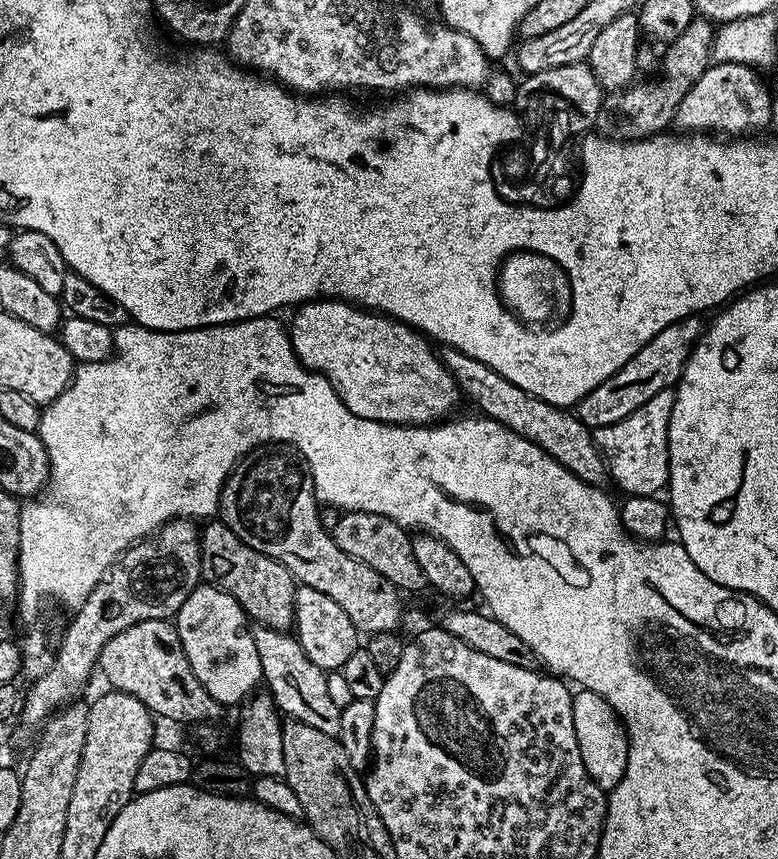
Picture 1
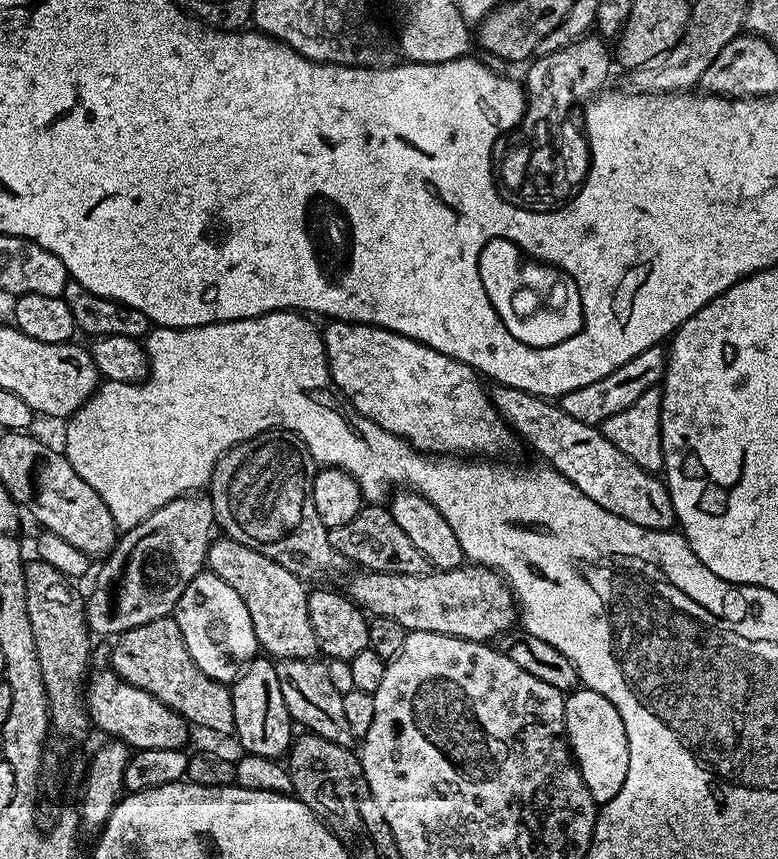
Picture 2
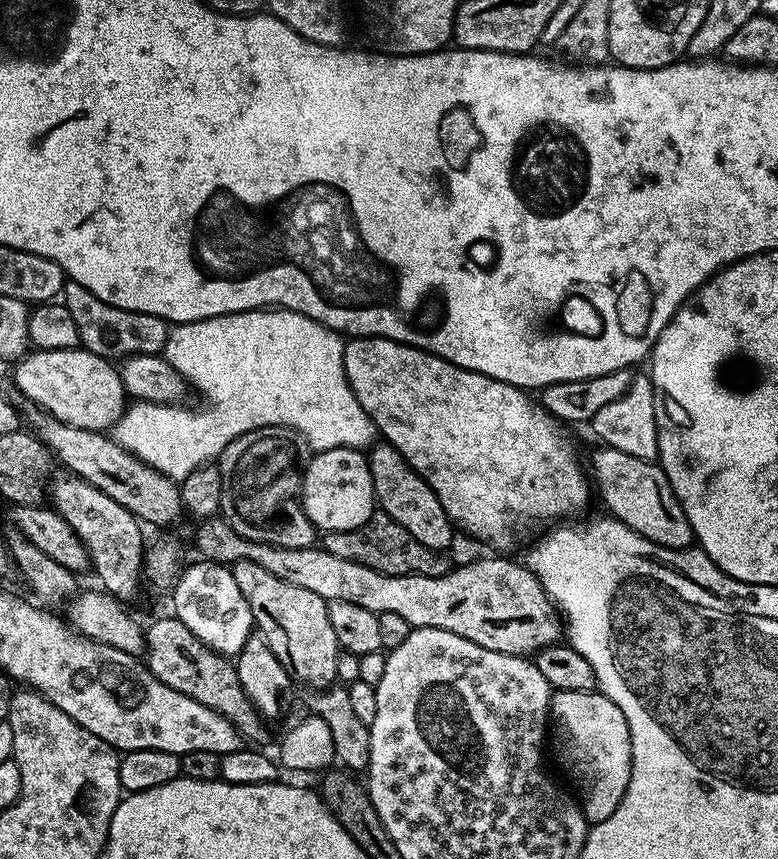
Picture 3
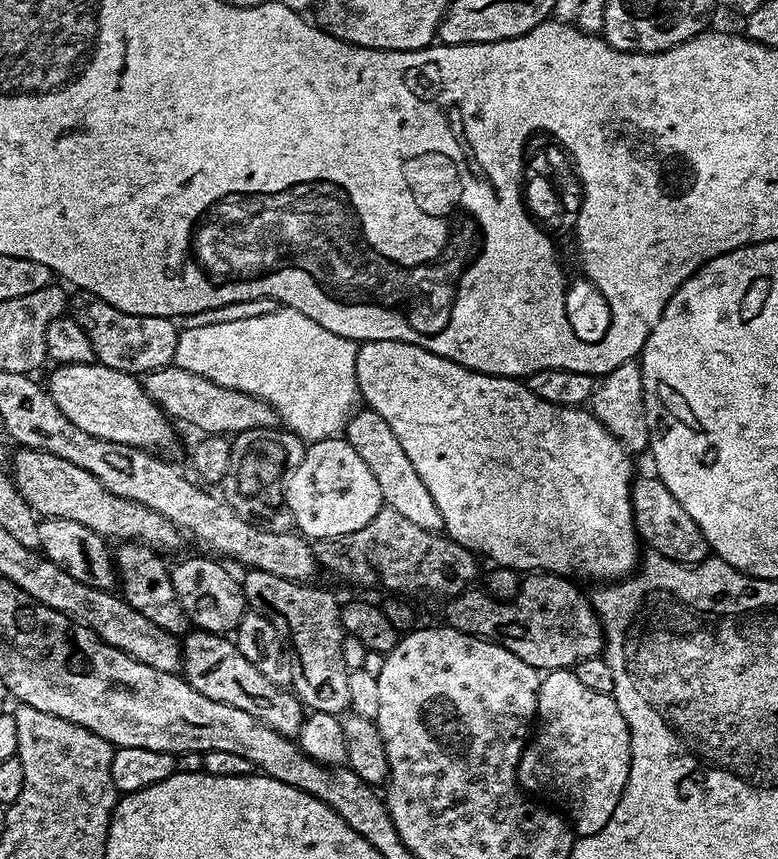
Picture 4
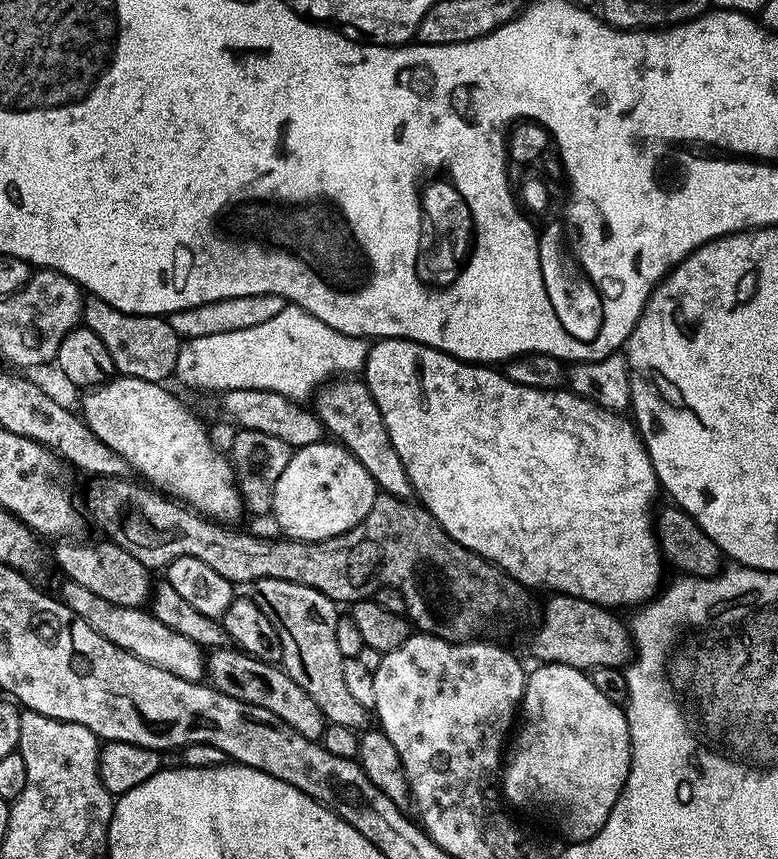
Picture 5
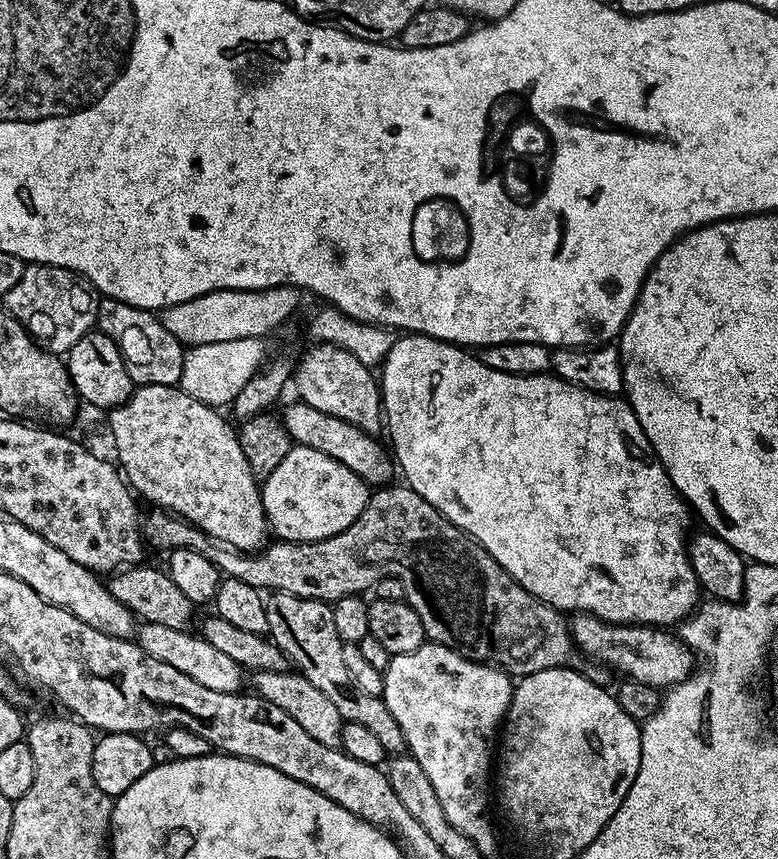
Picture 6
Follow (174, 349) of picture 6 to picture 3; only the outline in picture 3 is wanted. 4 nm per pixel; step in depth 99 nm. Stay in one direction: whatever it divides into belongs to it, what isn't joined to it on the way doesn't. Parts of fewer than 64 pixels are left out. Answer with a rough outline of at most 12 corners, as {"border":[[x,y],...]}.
{"border":[[65,283],[62,302],[88,352],[116,362],[160,354],[169,321]]}

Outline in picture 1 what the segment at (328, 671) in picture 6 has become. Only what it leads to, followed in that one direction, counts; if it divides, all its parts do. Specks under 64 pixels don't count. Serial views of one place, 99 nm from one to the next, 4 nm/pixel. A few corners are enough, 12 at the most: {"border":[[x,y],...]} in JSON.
{"border":[[224,523],[200,528],[203,583],[249,621],[294,624],[298,585],[286,566]]}

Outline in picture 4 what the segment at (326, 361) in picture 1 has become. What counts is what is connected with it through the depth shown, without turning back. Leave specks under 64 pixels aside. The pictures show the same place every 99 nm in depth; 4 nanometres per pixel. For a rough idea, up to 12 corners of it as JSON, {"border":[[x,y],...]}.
{"border":[[365,340],[356,387],[443,531],[520,574],[642,556],[587,407]]}

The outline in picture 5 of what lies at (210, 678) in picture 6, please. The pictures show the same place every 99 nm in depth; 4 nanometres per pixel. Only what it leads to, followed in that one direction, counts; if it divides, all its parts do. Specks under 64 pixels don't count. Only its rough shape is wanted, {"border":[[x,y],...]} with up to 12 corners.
{"border":[[63,581],[59,599],[102,638],[197,682],[206,652],[144,608]]}

